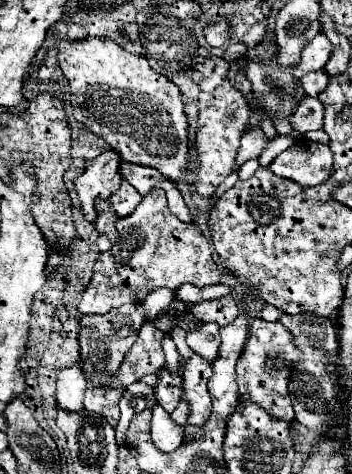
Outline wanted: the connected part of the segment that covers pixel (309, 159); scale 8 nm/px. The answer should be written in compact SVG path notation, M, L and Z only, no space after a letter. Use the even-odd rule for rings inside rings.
M299 139L287 151L283 151L269 169L275 175L291 179L303 187L315 187L325 183L333 171L333 155L329 145Z

